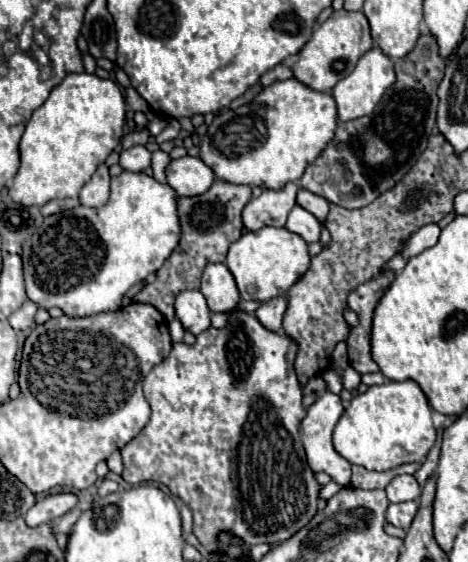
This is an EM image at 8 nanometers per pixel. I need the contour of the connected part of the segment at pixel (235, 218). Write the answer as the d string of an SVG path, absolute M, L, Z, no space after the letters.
M215 179L211 189L203 195L181 197L179 199L179 219L183 229L181 243L169 255L163 267L157 271L157 279L149 283L141 293L137 293L133 301L155 305L167 317L167 321L171 321L175 317L175 309L173 309L175 295L179 295L185 289L197 289L205 265L223 261L229 245L241 237L243 233L241 211L249 199L251 199L249 185L233 185L221 179Z

